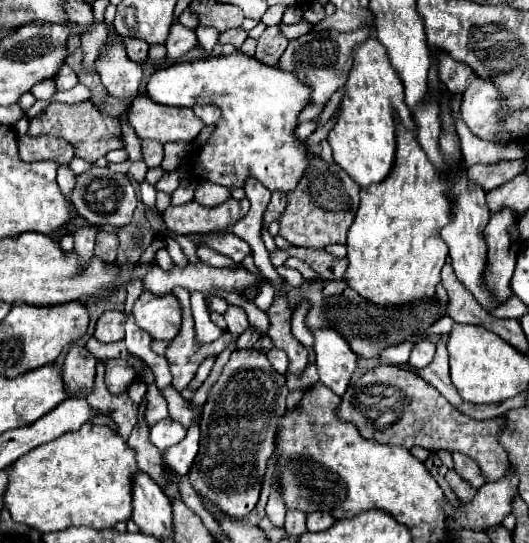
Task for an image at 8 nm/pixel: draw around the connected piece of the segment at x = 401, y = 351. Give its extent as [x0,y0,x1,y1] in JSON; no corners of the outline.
[379,343,413,365]

